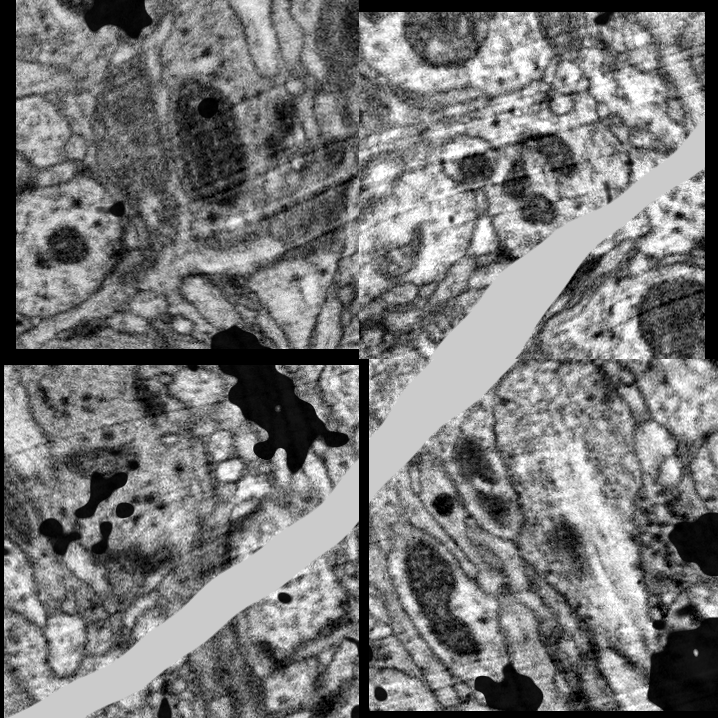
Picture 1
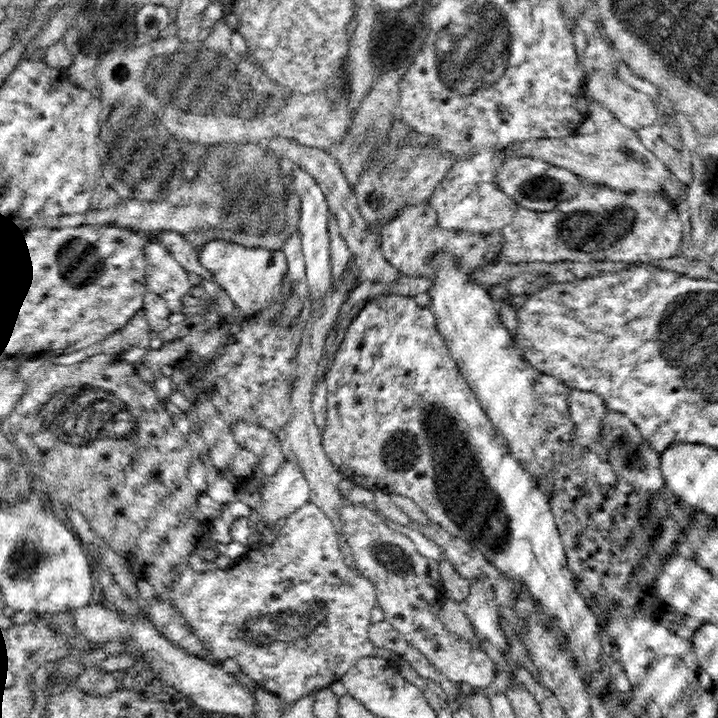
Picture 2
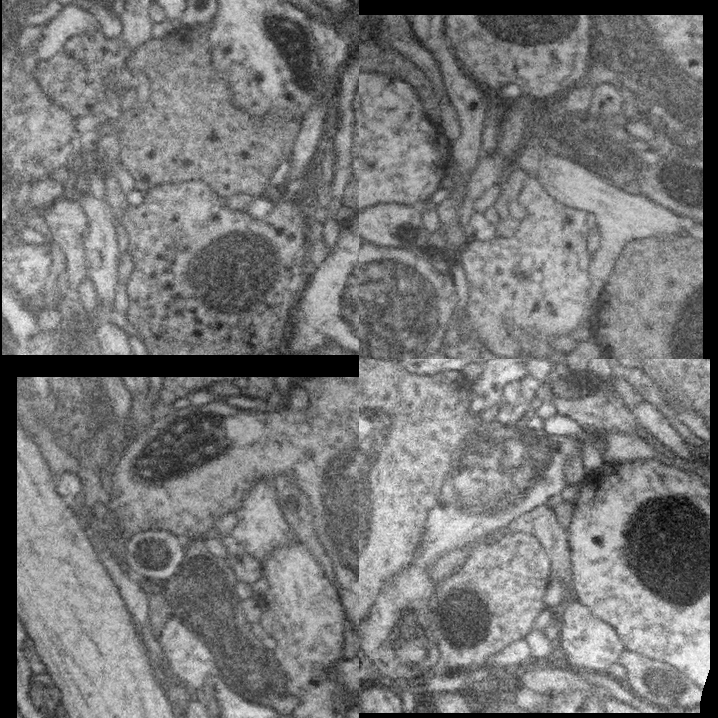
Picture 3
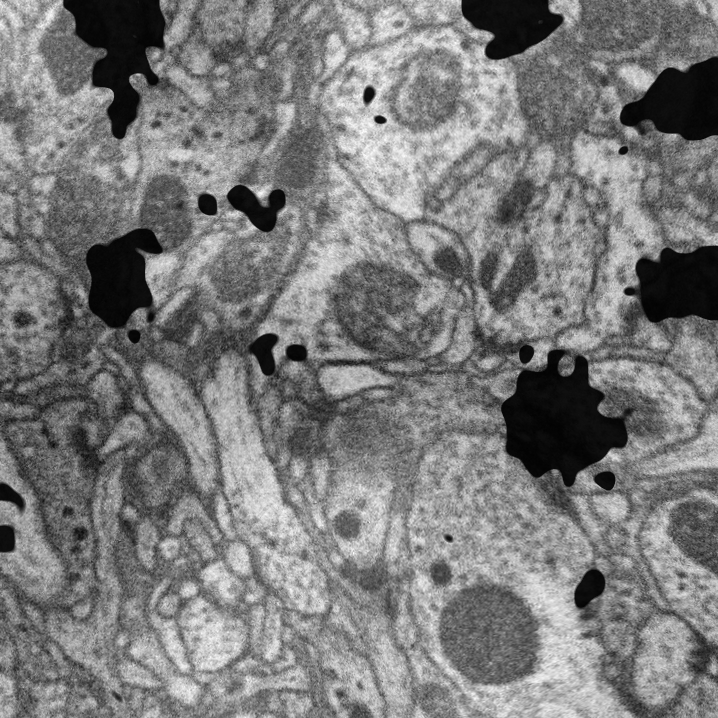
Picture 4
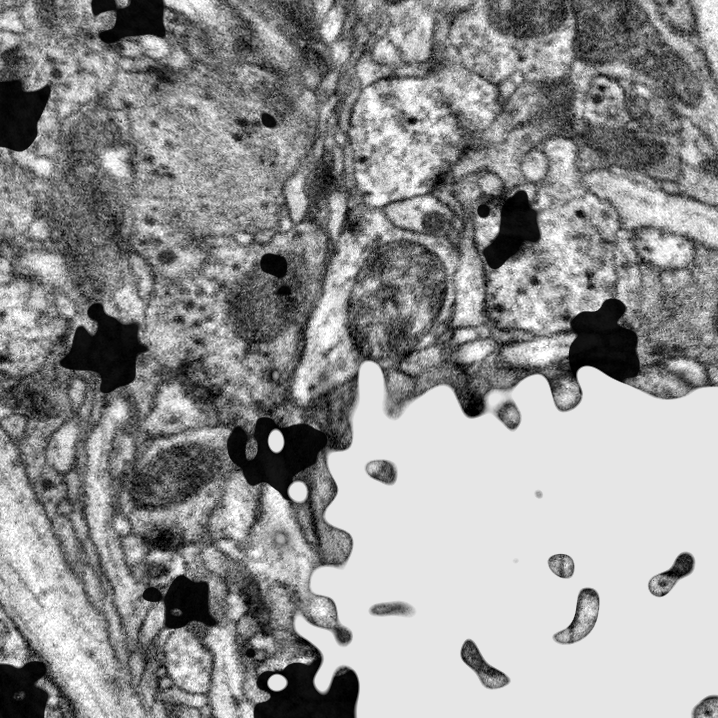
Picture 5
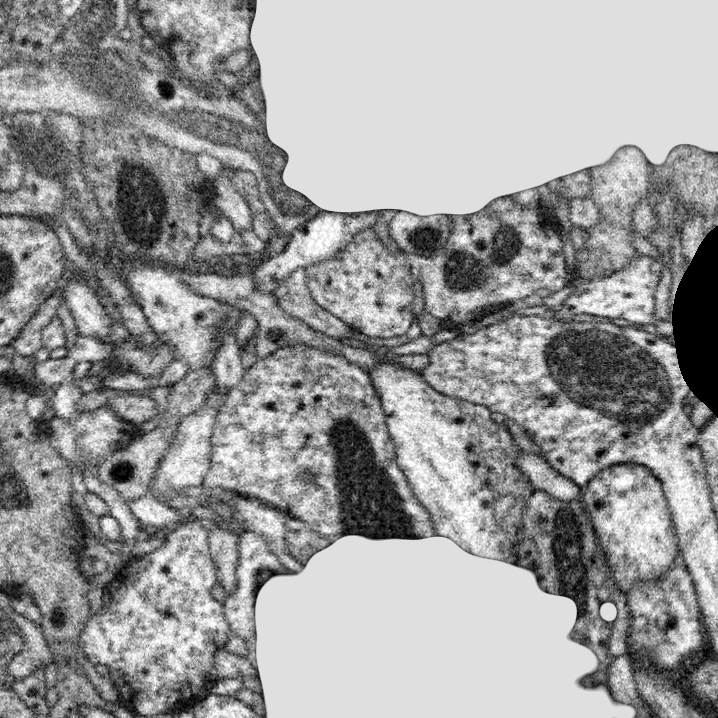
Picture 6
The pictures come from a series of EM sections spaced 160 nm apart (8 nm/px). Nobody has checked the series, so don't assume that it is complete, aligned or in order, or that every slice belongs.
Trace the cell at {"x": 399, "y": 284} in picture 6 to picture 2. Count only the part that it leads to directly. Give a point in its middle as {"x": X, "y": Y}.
{"x": 410, "y": 237}

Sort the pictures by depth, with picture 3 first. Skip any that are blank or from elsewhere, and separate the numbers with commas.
3, 5, 4, 1, 6, 2

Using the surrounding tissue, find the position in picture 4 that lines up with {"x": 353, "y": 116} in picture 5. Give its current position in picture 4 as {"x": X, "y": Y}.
{"x": 334, "y": 103}

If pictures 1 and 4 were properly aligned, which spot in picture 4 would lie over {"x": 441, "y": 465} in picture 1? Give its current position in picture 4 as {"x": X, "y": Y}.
{"x": 352, "y": 523}

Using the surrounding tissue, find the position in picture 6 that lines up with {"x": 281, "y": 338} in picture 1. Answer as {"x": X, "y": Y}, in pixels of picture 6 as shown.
{"x": 168, "y": 388}

